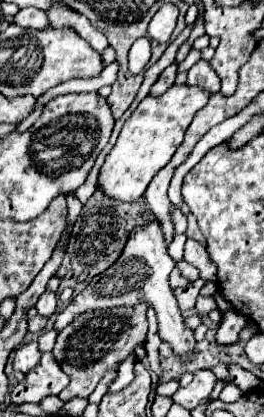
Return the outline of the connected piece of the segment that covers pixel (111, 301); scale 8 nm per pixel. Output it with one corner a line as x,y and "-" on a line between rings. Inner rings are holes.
146,222
144,228
140,228
134,236
130,236
118,262
114,266
110,266
106,272
102,272
100,276
92,278
86,284
86,288
64,308
64,312
58,314
58,318
54,322
54,330
60,332
62,328
66,328
66,324
70,324
74,320
74,316
78,316
86,310
132,306
132,304
146,302
148,306
152,306
156,310
158,326
160,326
160,330
158,330
160,338
172,346
174,356
178,356
182,362
190,362
192,354
196,350
196,340
194,340
194,332
184,326
178,302
176,302
172,288
168,284
168,276
170,276
174,264
176,262
170,258
170,254
166,250
160,224
158,222

